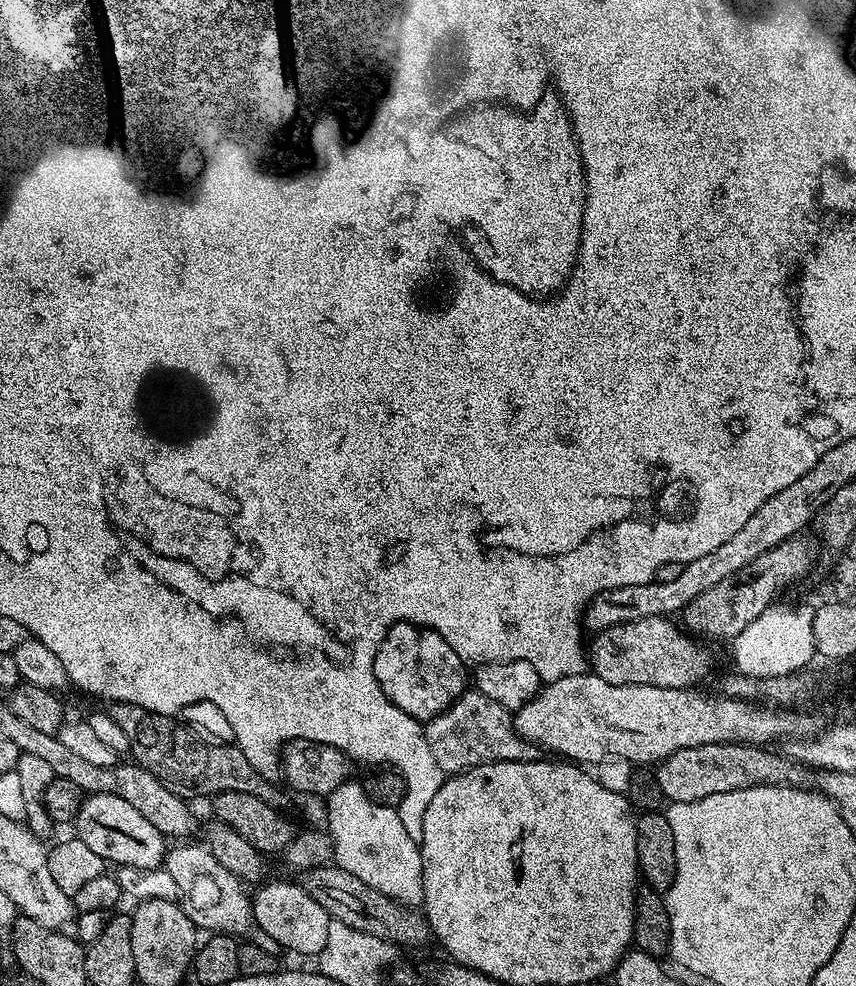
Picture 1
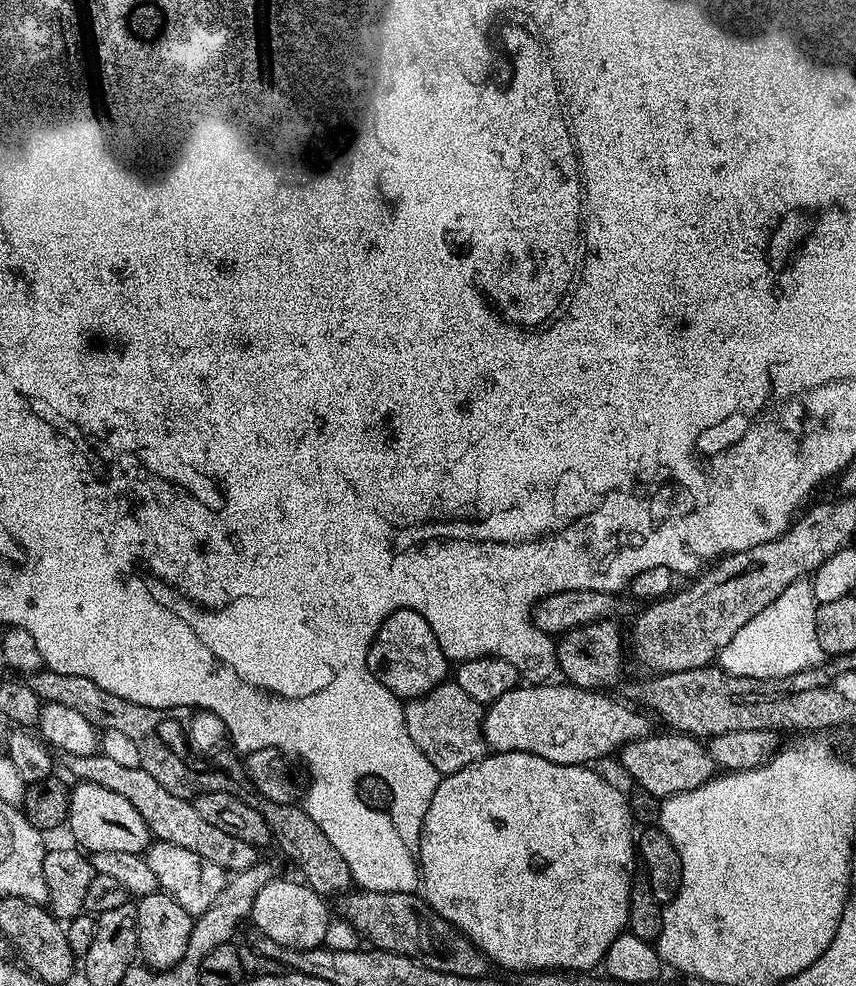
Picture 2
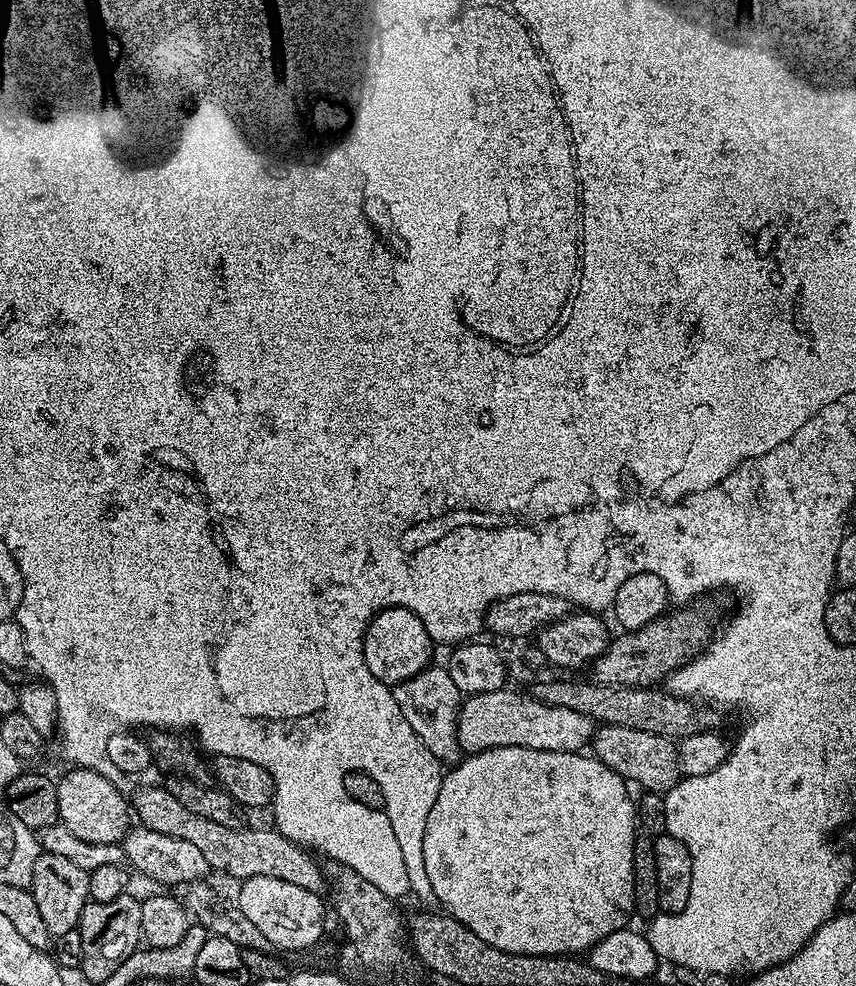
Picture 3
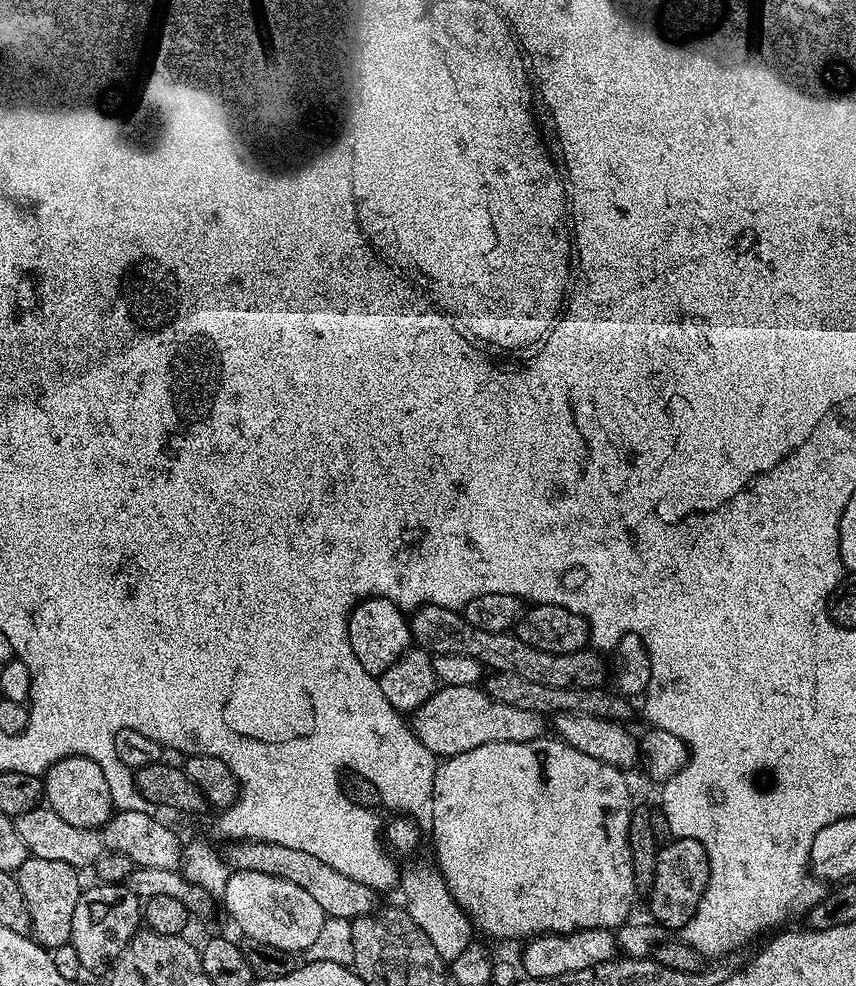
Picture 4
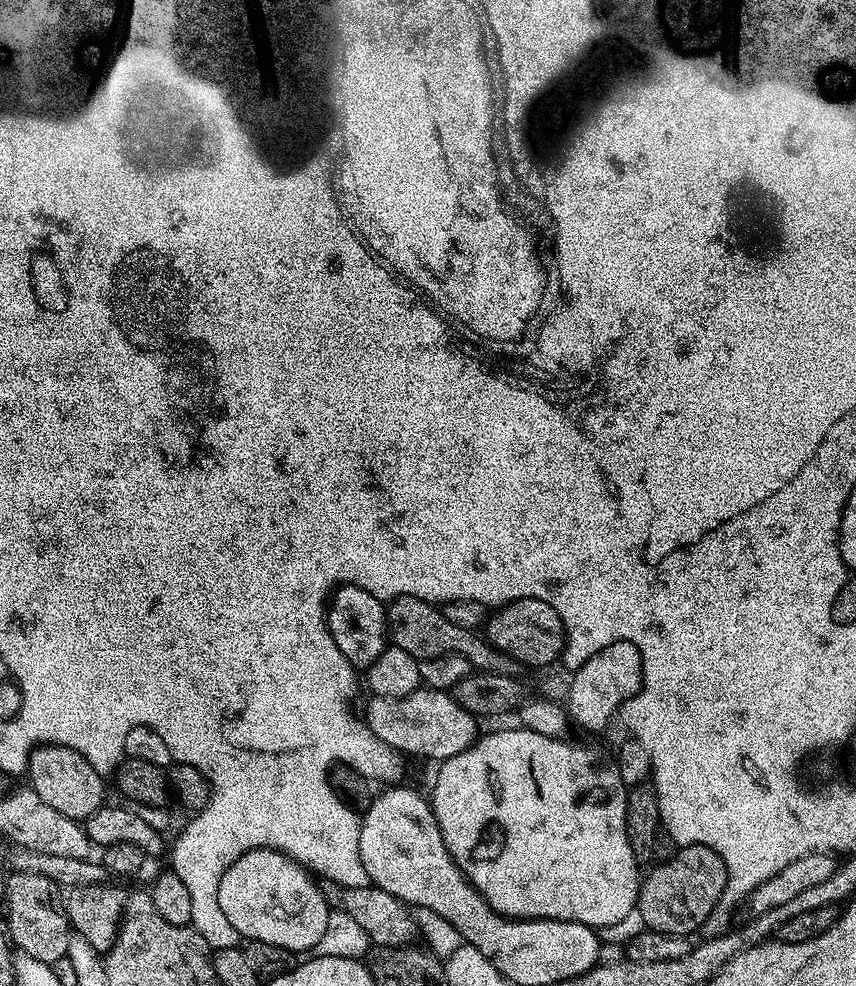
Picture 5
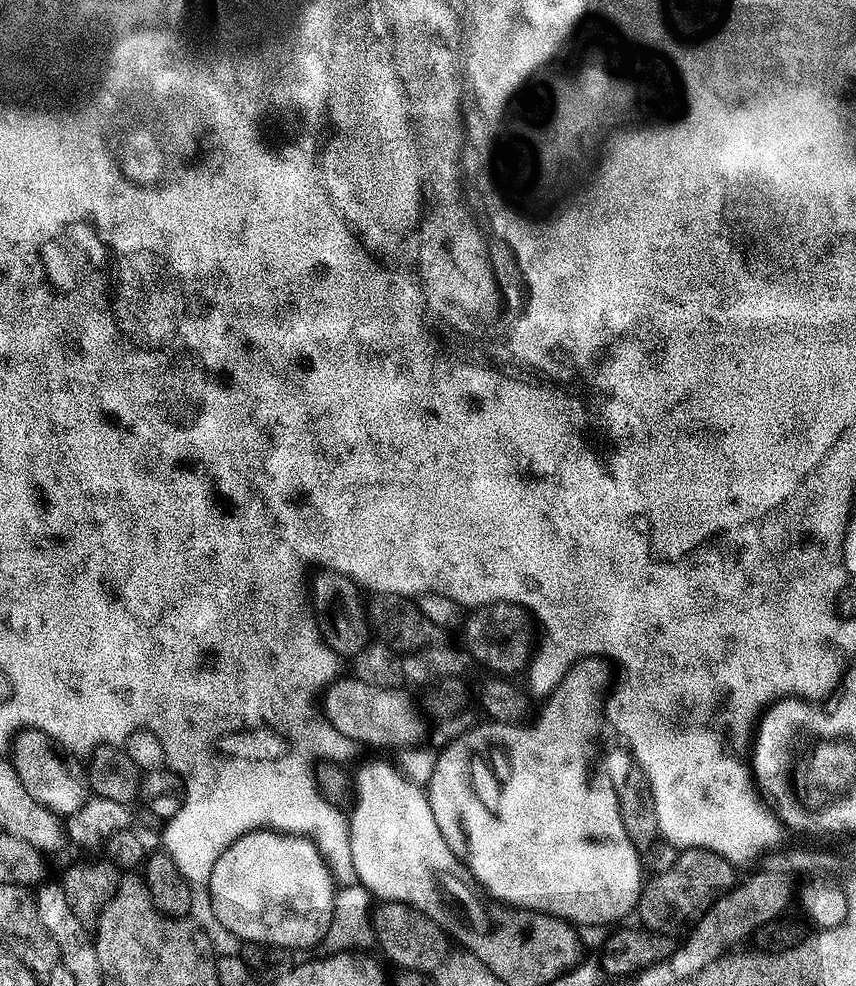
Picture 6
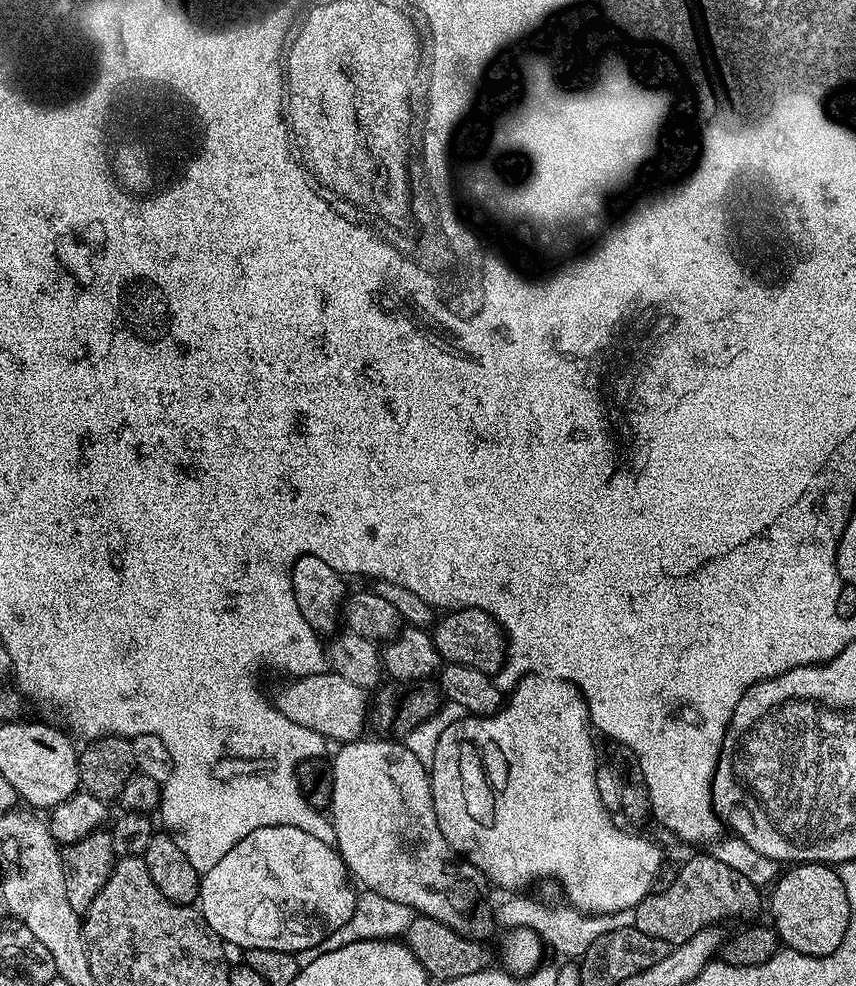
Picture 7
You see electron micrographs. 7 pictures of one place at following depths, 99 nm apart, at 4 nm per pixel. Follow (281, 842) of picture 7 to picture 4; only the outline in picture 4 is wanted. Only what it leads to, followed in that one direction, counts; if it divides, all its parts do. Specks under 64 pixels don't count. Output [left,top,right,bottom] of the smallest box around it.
[222,871,326,954]

